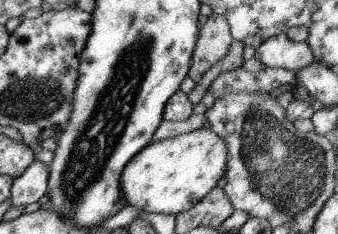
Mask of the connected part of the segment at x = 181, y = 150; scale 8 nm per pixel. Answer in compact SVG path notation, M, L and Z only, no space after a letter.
M200 127L162 141L151 141L122 169L118 179L120 193L128 206L146 211L176 216L191 209L215 183L224 177L228 151L224 141L210 129Z

